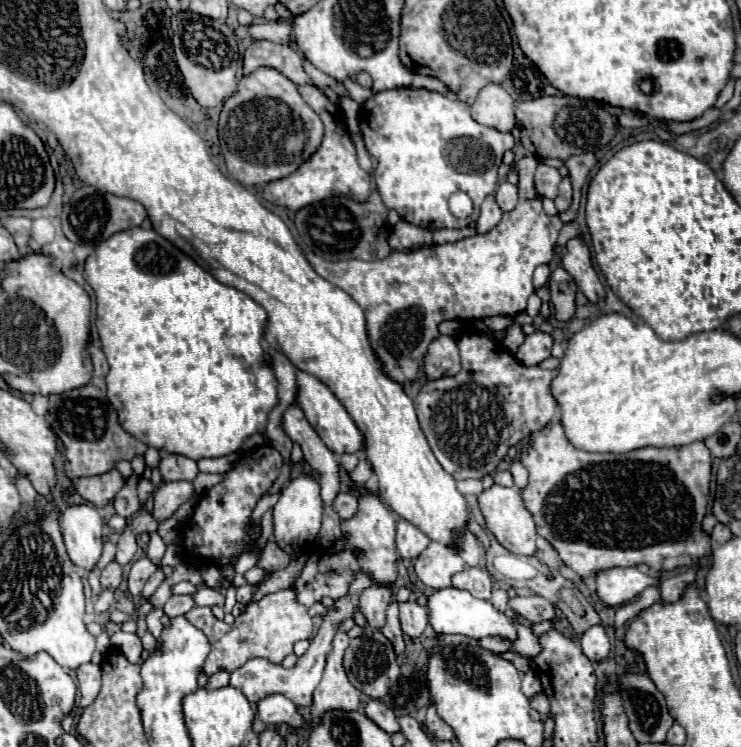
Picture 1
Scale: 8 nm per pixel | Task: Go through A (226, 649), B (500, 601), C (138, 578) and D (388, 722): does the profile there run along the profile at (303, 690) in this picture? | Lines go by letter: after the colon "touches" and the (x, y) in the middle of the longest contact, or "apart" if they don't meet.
A: touches (256, 657)
B: apart
C: apart
D: apart

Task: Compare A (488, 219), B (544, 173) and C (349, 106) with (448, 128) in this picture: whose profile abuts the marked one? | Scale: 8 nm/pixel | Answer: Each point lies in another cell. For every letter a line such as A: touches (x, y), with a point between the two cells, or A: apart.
A: touches (481, 205)
B: apart
C: touches (358, 120)

